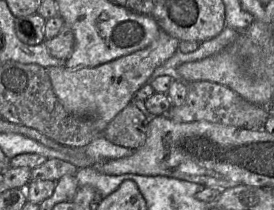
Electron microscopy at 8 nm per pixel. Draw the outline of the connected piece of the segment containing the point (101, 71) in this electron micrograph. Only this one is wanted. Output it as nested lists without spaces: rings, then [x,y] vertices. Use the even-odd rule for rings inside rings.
[[[160,29],[156,39],[146,48],[135,51],[129,55],[125,55],[109,62],[103,63],[96,67],[86,67],[81,69],[70,69],[65,66],[54,66],[46,68],[55,95],[70,114],[95,118],[101,120],[105,124],[108,123],[128,104],[133,102],[136,92],[147,83],[153,71],[169,59],[178,50],[180,41]]]

